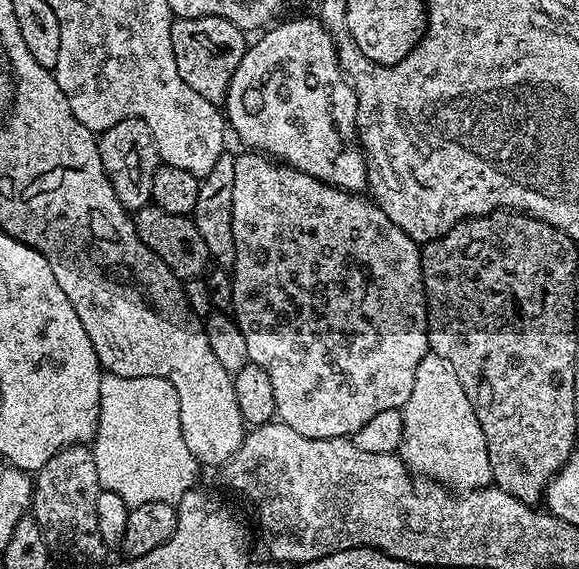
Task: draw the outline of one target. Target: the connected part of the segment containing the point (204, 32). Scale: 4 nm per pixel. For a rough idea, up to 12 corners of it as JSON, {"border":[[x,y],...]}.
{"border":[[217,16],[173,19],[182,82],[223,105],[246,33]]}

